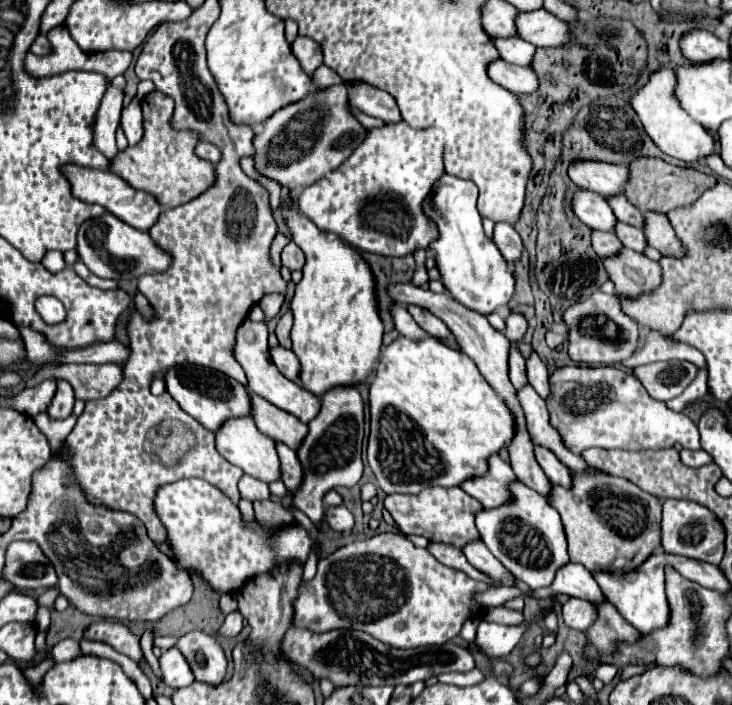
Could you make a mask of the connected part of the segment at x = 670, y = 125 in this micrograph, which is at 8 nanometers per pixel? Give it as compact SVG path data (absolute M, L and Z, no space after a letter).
M662 68L658 72L654 72L648 80L648 84L644 88L640 88L630 104L636 110L644 130L648 132L648 136L654 140L654 144L668 156L674 156L678 160L684 162L704 162L708 156L716 154L714 148L714 138L696 122L688 116L686 110L682 110L682 106L678 104L678 98L674 96L674 86L676 86L676 72L670 68Z

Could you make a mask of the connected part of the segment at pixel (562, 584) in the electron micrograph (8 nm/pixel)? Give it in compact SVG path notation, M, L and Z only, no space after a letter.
M566 564L564 568L558 570L552 586L532 592L534 598L550 598L550 600L554 600L558 594L566 594L568 598L580 598L590 604L606 602L594 576L590 576L590 572L580 564Z

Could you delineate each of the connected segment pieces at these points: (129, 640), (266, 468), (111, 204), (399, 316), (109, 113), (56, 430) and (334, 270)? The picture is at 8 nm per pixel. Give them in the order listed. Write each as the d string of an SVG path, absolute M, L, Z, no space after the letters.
M104 620L96 622L86 630L88 640L98 640L110 644L114 650L126 654L128 658L140 662L144 658L144 652L140 648L140 638L130 632L128 626L116 622L116 620Z
M252 416L232 418L232 420L224 422L222 428L216 432L216 448L230 464L242 468L248 476L254 476L266 484L280 480L282 470L280 470L280 460L278 460L278 452L276 452L276 442L258 430Z
M68 164L66 168L62 168L62 172L68 176L74 196L78 196L84 202L94 202L94 204L104 206L110 214L114 214L116 218L120 218L122 222L126 222L126 224L130 224L138 230L148 232L154 226L154 222L158 220L160 212L162 212L160 204L158 204L158 200L154 200L154 196L150 196L148 192L132 188L130 184L126 184L124 178L120 178L116 174L98 172L98 170L90 170L90 168L80 168L80 166L74 166L74 164Z
M396 304L392 308L394 314L394 322L396 322L396 330L400 336L408 338L408 340L420 340L426 338L426 334L422 332L422 328L418 328L418 324L414 324L414 318L408 314L404 304Z
M106 91L100 103L100 112L96 120L96 146L110 160L118 154L116 148L116 128L120 126L124 93L122 91Z
M40 412L40 414L34 418L36 426L48 436L50 446L54 446L54 450L58 448L58 444L62 444L62 442L66 440L66 436L68 436L70 430L74 428L76 420L78 420L78 418L76 418L74 414L68 416L66 420L50 420L46 412Z
M282 190L280 202L292 242L306 254L304 276L296 284L292 298L292 350L302 364L300 382L316 396L322 396L334 386L364 384L380 356L384 336L372 268L356 248L340 238L330 242L328 232L322 232L310 218L302 216L292 204L290 190Z

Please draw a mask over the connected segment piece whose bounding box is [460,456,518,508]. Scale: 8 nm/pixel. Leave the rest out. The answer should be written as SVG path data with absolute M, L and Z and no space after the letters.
M492 456L488 464L490 470L486 476L466 480L460 488L482 502L484 508L496 508L510 502L510 484L514 484L514 480L518 478L514 476L510 464L500 460L498 456Z

